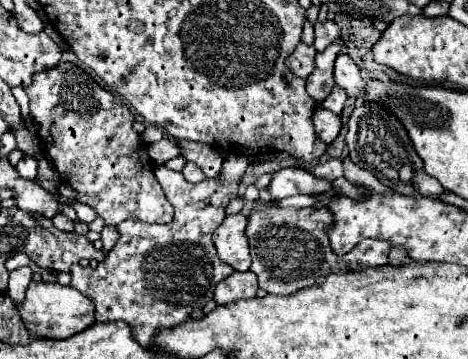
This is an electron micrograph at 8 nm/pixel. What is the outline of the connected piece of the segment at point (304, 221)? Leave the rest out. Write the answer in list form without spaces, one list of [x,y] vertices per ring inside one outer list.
[[[259,208],[249,216],[247,238],[251,248],[251,272],[259,280],[259,288],[267,294],[287,296],[301,288],[313,286],[317,276],[325,274],[345,274],[363,268],[383,268],[387,266],[389,242],[383,240],[363,240],[355,250],[339,258],[325,234],[325,226],[331,224],[331,212],[327,208]]]

